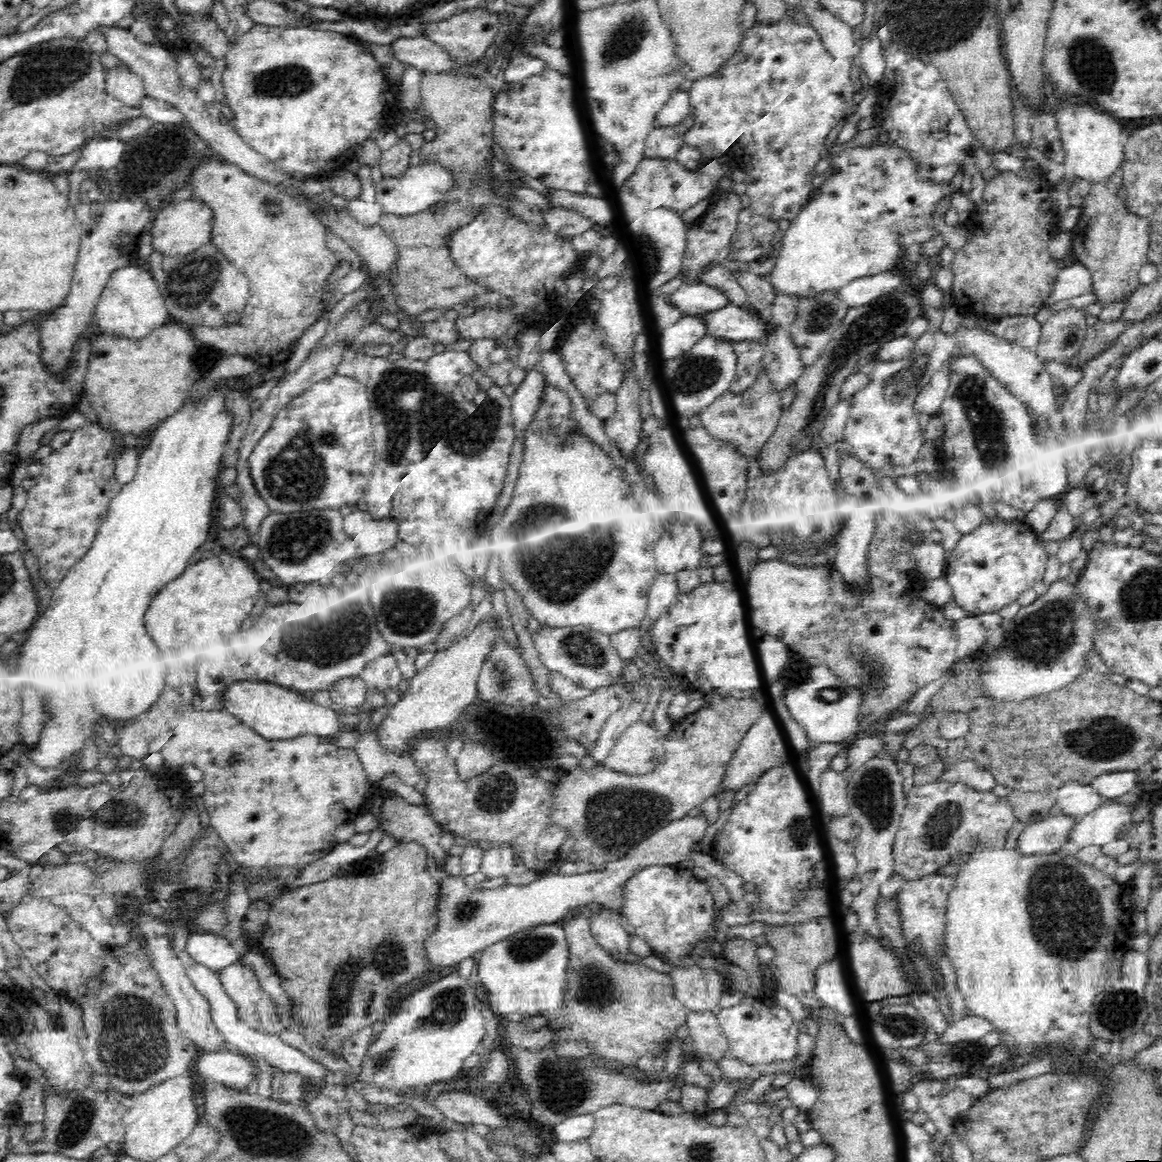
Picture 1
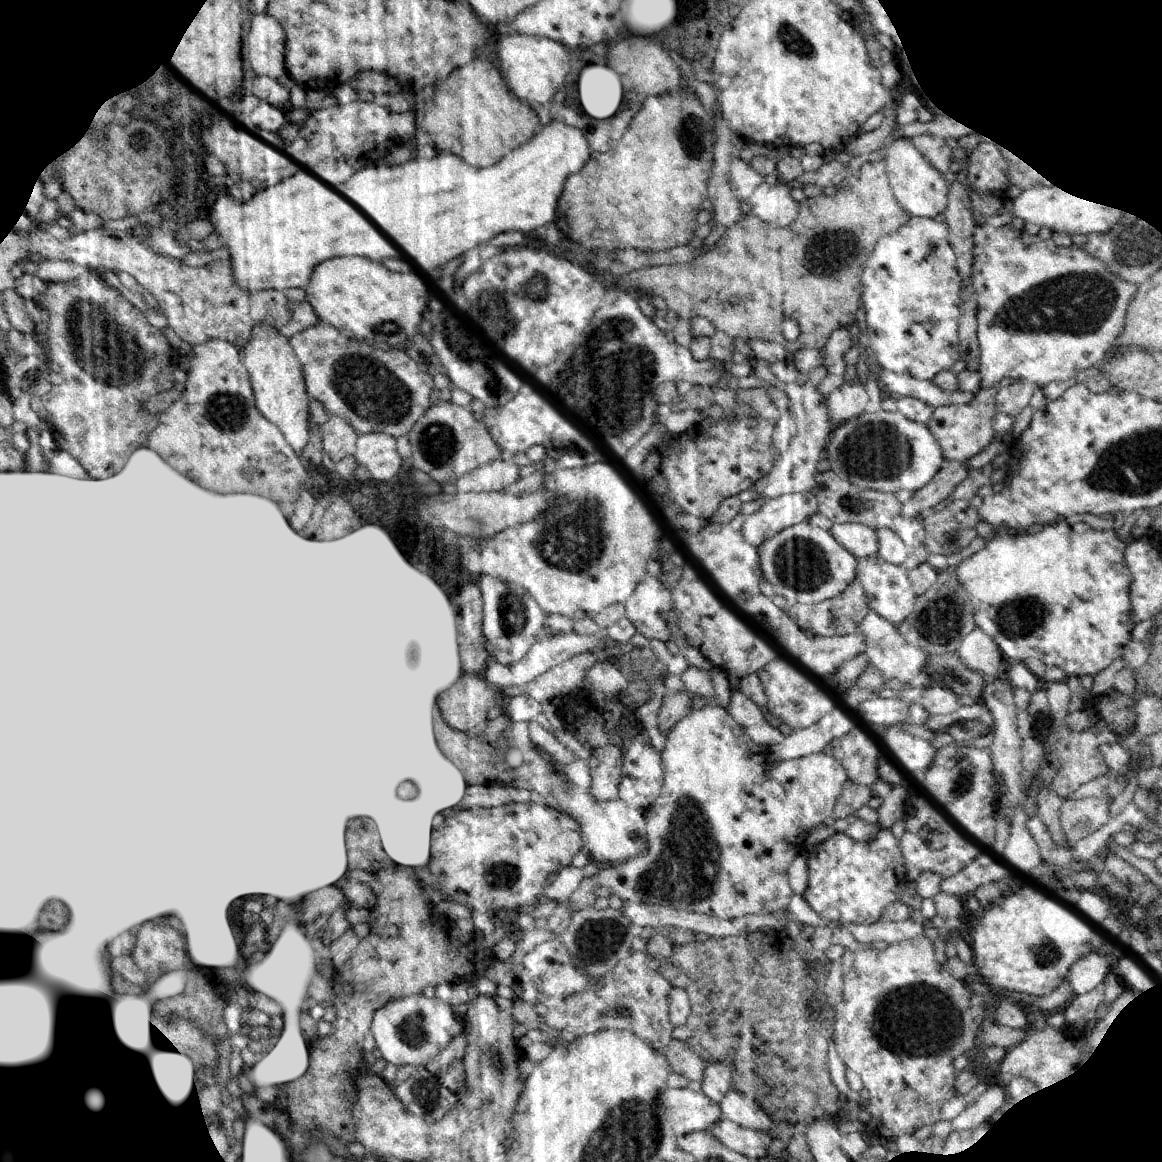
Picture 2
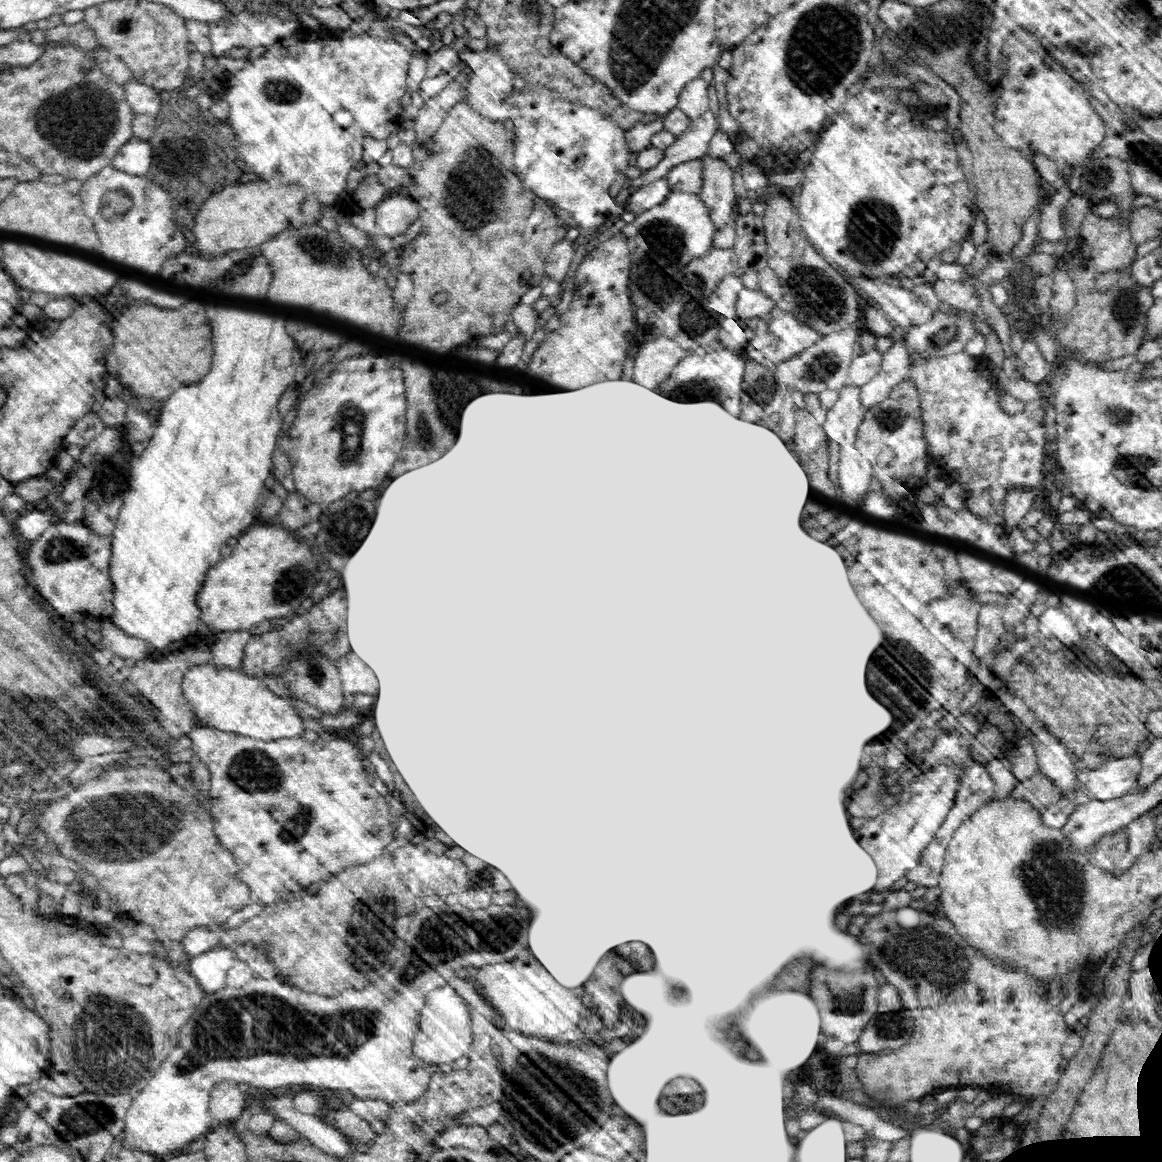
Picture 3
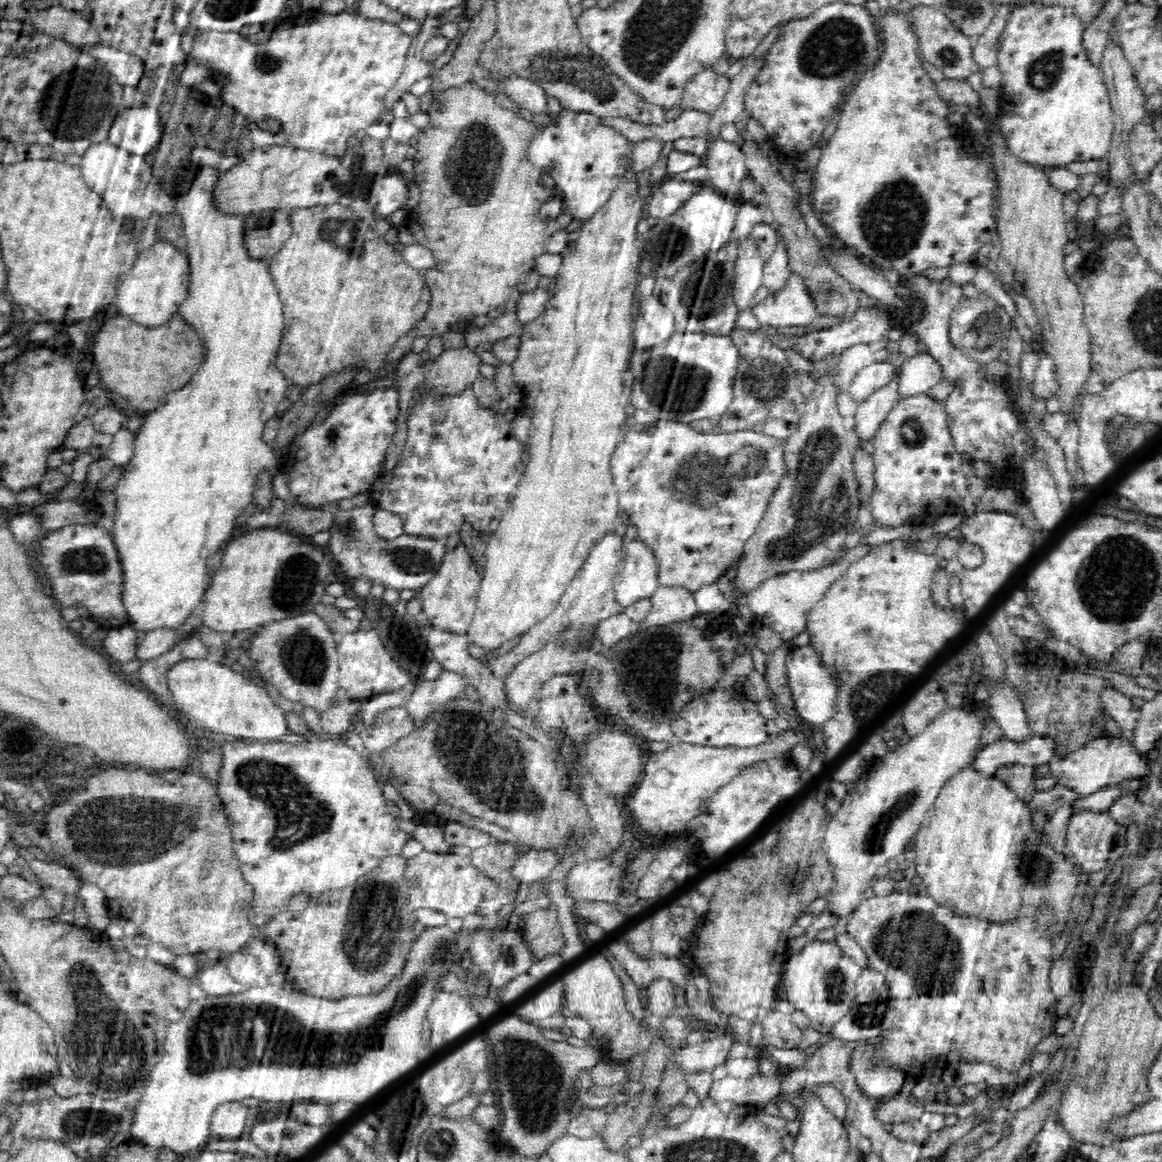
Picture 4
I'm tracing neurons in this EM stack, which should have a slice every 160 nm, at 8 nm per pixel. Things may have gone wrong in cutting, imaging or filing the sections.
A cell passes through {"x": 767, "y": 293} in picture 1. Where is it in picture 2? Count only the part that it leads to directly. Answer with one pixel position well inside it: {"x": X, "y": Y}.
{"x": 841, "y": 502}

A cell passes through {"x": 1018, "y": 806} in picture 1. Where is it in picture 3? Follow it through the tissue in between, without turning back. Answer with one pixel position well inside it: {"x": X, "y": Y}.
{"x": 1041, "y": 790}

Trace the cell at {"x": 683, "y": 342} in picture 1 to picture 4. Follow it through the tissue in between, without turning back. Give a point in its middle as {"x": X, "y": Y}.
{"x": 748, "y": 270}

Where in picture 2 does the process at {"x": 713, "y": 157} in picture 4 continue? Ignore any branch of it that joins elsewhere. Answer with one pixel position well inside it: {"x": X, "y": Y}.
{"x": 951, "y": 474}

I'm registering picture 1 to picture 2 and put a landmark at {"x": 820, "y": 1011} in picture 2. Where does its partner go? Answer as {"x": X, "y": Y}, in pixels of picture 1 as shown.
{"x": 1079, "y": 662}

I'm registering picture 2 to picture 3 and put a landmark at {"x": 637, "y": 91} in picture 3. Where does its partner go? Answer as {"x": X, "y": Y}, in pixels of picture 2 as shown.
{"x": 998, "y": 337}

